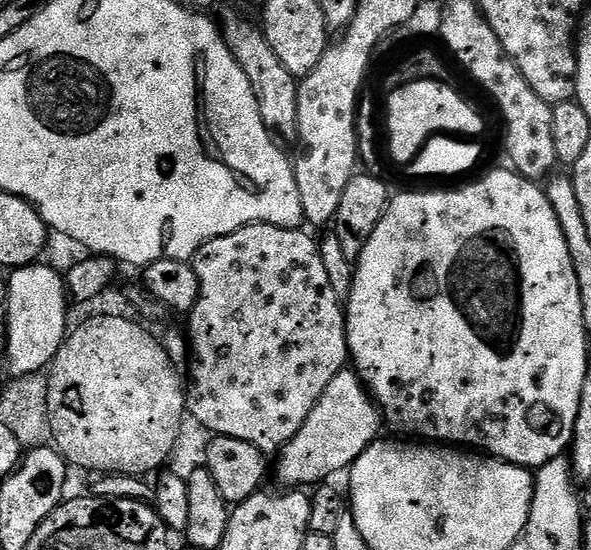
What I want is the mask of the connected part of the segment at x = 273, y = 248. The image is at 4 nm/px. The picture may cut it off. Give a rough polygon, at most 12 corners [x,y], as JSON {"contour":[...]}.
{"contour":[[318,241],[193,255],[185,406],[280,453],[351,360]]}

